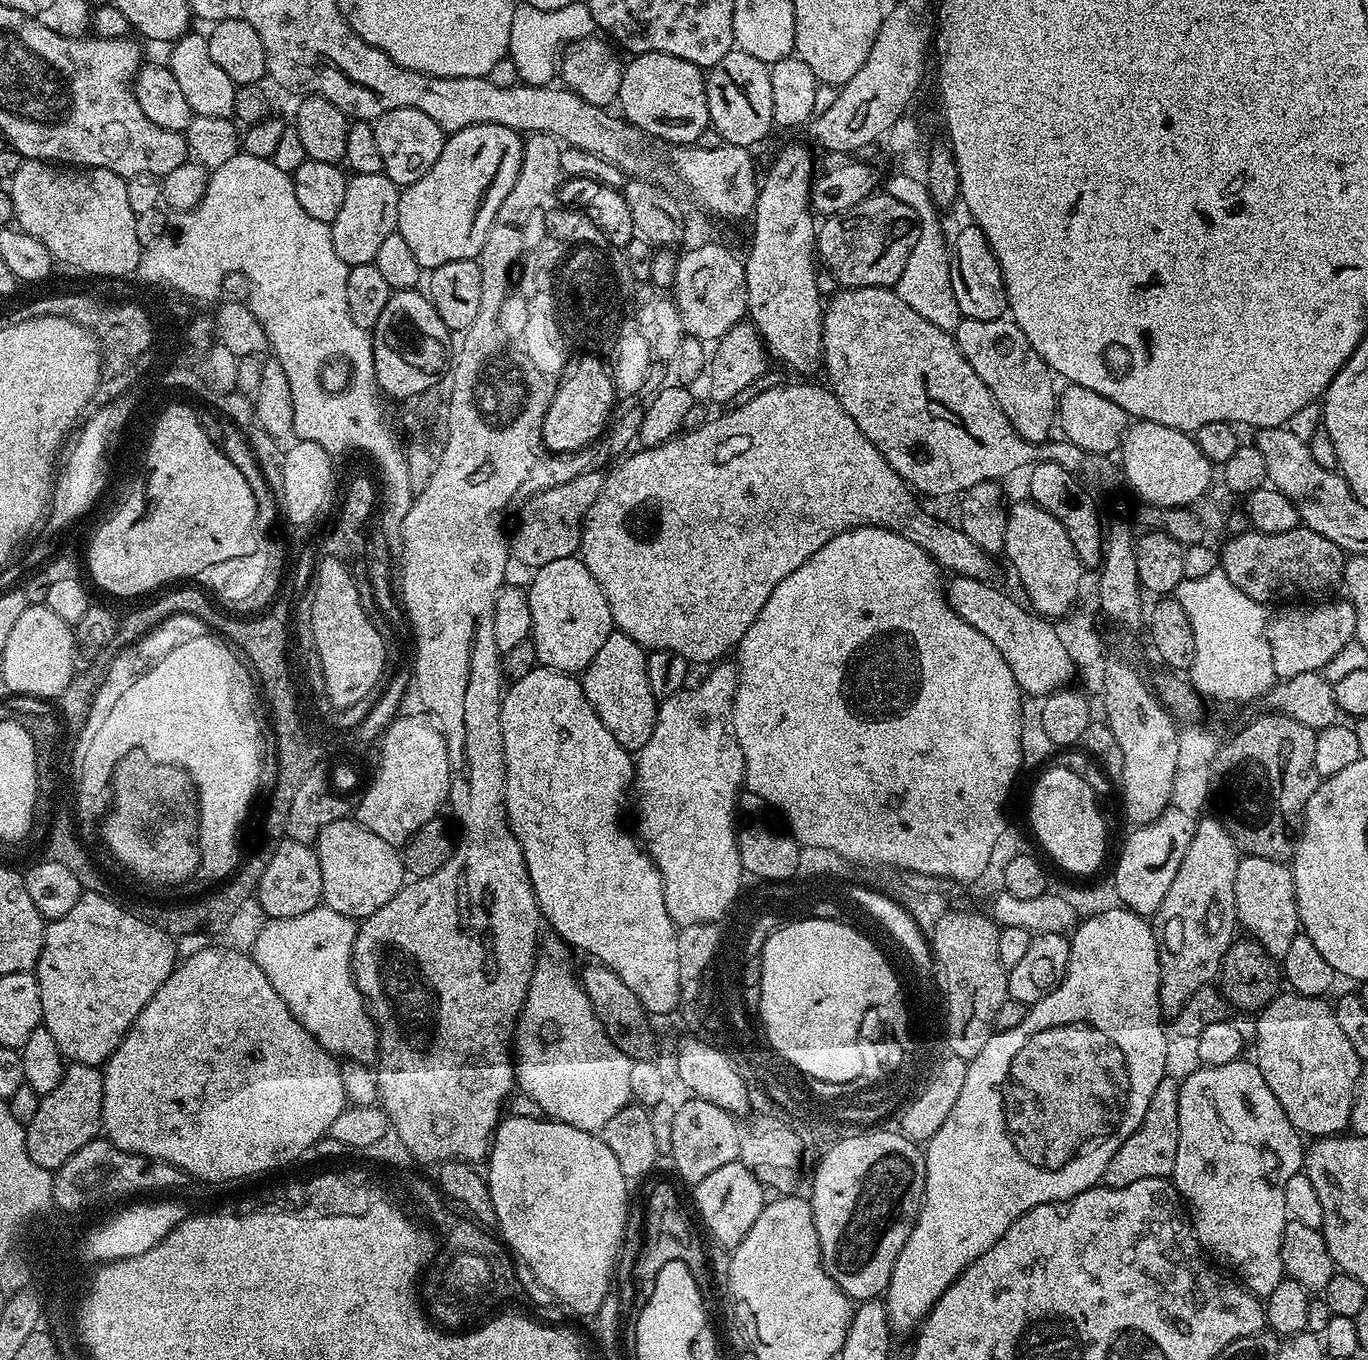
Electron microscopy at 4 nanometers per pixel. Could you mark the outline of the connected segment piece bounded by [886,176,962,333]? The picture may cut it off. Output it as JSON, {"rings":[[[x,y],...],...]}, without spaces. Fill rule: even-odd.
{"rings":[[[892,176],[888,180],[887,195],[904,200],[916,210],[918,220],[918,235],[916,244],[906,258],[906,266],[894,285],[894,290],[910,306],[910,310],[918,310],[926,322],[934,322],[943,332],[955,333],[956,327],[961,322],[958,302],[954,302],[954,290],[950,286],[950,248],[944,244],[944,228],[940,225],[938,209],[932,203],[928,187],[923,179],[912,176]]]}

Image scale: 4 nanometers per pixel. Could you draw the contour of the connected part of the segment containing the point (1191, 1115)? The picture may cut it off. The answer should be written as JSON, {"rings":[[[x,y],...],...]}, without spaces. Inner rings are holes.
{"rings":[[[1241,1058],[1234,1062],[1226,1062],[1226,1066],[1200,1066],[1197,1069],[1197,1072],[1190,1073],[1180,1084],[1180,1097],[1178,1098],[1178,1154],[1174,1158],[1174,1170],[1170,1179],[1175,1184],[1181,1201],[1186,1205],[1186,1211],[1192,1221],[1192,1231],[1195,1232],[1196,1240],[1201,1249],[1213,1261],[1221,1260],[1225,1264],[1223,1267],[1229,1273],[1237,1272],[1237,1274],[1232,1274],[1238,1277],[1239,1283],[1243,1284],[1248,1291],[1255,1294],[1255,1296],[1267,1298],[1286,1279],[1280,1251],[1284,1241],[1284,1231],[1290,1219],[1287,1188],[1288,1183],[1296,1175],[1298,1177],[1301,1175],[1306,1155],[1306,1144],[1301,1133],[1297,1132],[1296,1127],[1290,1122],[1290,1118],[1286,1118],[1282,1106],[1278,1106],[1278,1098],[1274,1098],[1274,1090],[1270,1090],[1270,1086],[1266,1086],[1266,1078],[1262,1078],[1262,1074],[1251,1059]]]}

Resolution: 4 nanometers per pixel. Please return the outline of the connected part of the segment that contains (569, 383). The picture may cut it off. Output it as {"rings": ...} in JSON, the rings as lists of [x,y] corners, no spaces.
{"rings":[[[568,360],[565,363],[541,428],[541,438],[551,453],[576,452],[605,435],[613,415],[612,403],[617,402],[618,395],[608,384],[602,366],[594,360],[578,363]]]}

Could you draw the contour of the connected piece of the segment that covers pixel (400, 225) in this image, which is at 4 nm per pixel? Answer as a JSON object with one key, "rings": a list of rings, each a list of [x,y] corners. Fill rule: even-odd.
{"rings":[[[475,124],[445,139],[438,162],[418,182],[407,185],[398,202],[396,231],[406,238],[421,269],[479,257],[494,218],[518,178],[523,157],[521,133],[501,124]]]}

